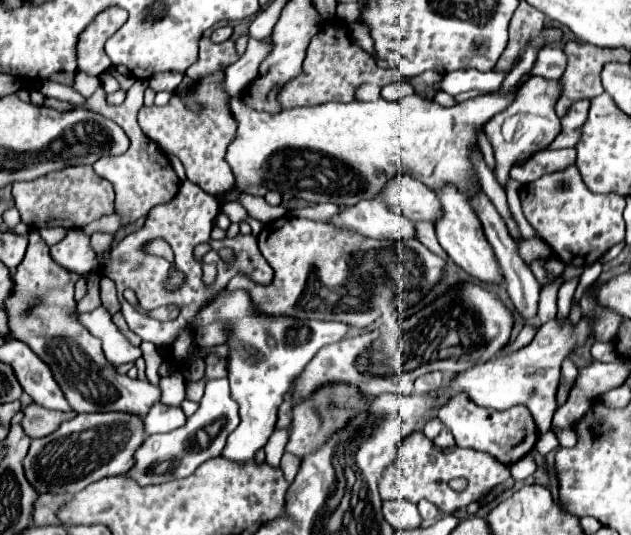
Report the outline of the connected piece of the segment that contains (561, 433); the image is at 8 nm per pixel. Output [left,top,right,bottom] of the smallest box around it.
[550,427,576,447]

